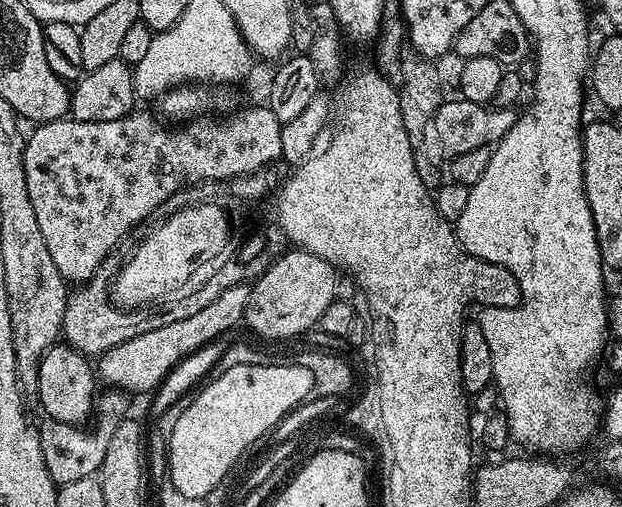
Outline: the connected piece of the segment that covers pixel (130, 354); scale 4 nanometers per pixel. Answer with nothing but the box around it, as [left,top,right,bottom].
[96,284,250,394]

